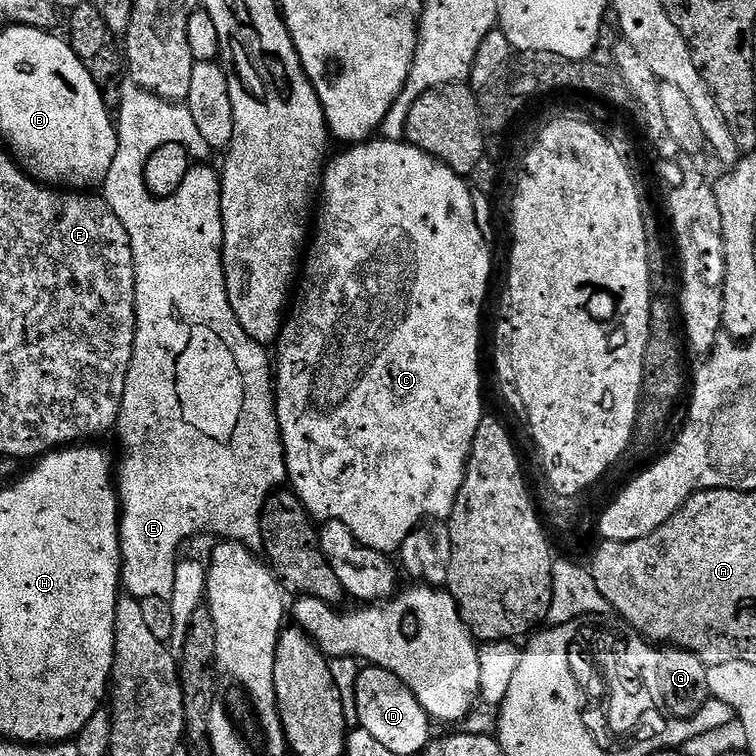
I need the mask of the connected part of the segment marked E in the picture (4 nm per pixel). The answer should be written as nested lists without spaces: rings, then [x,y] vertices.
[[[128,82],[120,89],[120,106],[118,115],[115,117],[116,135],[120,137],[118,150],[114,154],[114,166],[110,166],[110,174],[106,174],[102,185],[104,200],[114,210],[114,214],[126,226],[126,234],[130,238],[132,257],[136,267],[136,341],[134,342],[134,354],[130,362],[130,370],[126,378],[126,394],[122,398],[120,407],[120,452],[124,455],[124,461],[118,464],[118,495],[120,497],[120,575],[123,587],[127,595],[133,596],[138,601],[146,598],[154,598],[161,595],[162,590],[168,590],[172,586],[175,568],[178,561],[176,551],[180,543],[187,536],[196,536],[199,532],[213,532],[216,536],[225,536],[228,540],[237,540],[240,544],[220,544],[212,552],[212,564],[207,565],[208,584],[206,595],[206,607],[214,618],[214,630],[216,631],[216,663],[219,671],[224,672],[232,680],[237,680],[248,691],[256,712],[261,716],[260,724],[268,735],[268,748],[276,752],[285,747],[284,727],[280,725],[280,711],[276,708],[276,691],[274,690],[274,662],[276,651],[280,641],[280,633],[285,627],[284,612],[286,616],[286,604],[284,608],[285,593],[272,575],[272,569],[263,559],[256,560],[256,556],[248,548],[259,549],[260,542],[260,515],[268,497],[277,491],[288,479],[288,467],[284,457],[284,444],[280,441],[280,427],[276,417],[276,389],[274,387],[274,364],[270,359],[270,352],[265,345],[254,342],[246,330],[238,322],[234,310],[228,301],[226,290],[226,278],[224,277],[224,227],[222,226],[222,194],[220,193],[220,177],[217,169],[193,167],[186,174],[182,186],[172,196],[163,198],[154,196],[146,186],[144,167],[146,162],[154,154],[156,148],[167,144],[181,144],[190,154],[209,151],[206,138],[198,130],[194,122],[194,114],[190,114],[187,106],[180,102],[169,102],[150,94],[146,89]]]

